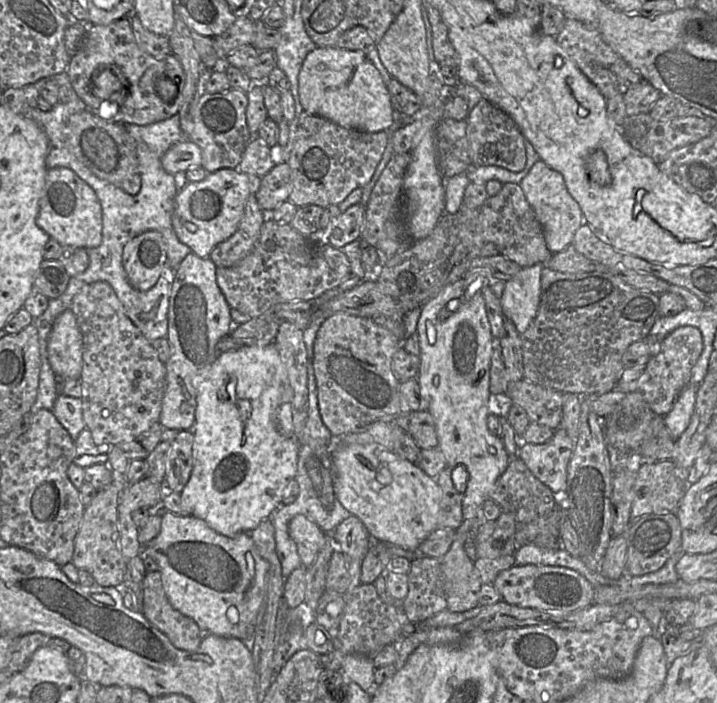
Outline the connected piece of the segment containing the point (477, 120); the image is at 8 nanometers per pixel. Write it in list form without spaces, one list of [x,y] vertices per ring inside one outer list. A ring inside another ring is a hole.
[[[482,98],[469,112],[465,120],[467,120],[471,167],[494,165],[511,172],[519,172],[524,169],[526,164],[526,139],[514,120],[506,112]]]

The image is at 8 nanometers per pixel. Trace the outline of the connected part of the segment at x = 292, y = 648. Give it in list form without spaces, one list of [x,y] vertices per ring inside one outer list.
[[[284,596],[282,597],[276,618],[274,677],[297,651],[307,648],[305,631],[313,622],[315,610],[307,601],[290,609],[285,603]]]

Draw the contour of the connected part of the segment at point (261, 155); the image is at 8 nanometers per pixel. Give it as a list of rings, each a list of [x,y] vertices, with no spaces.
[[[254,136],[247,144],[236,169],[247,175],[263,177],[275,165],[271,156],[271,147],[262,138]]]

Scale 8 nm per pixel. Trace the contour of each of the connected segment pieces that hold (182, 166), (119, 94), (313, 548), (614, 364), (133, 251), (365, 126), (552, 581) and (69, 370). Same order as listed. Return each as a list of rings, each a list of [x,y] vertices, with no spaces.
[[[184,139],[168,149],[161,162],[164,170],[169,174],[186,172],[192,167],[202,165],[201,149],[190,139]]]
[[[100,65],[93,73],[93,94],[106,101],[110,106],[121,105],[129,92],[129,81],[116,65]]]
[[[301,514],[291,519],[288,529],[290,537],[296,543],[302,564],[310,567],[316,559],[318,552],[326,543],[326,536],[330,535]]]
[[[544,266],[541,272],[540,301],[536,317],[531,322],[527,330],[523,334],[520,334],[522,341],[524,379],[555,391],[560,391],[563,393],[568,392],[580,396],[597,396],[616,389],[617,382],[621,376],[622,371],[624,370],[624,366],[622,364],[622,356],[624,352],[634,342],[644,340],[649,334],[657,318],[660,317],[659,296],[660,295],[650,291],[637,289],[627,285],[620,278],[607,270],[585,273],[564,273]]]
[[[157,231],[143,232],[124,246],[124,270],[132,287],[139,291],[147,291],[156,284],[166,263],[166,244]]]
[[[316,47],[306,56],[298,79],[301,104],[311,115],[369,133],[387,131],[394,123],[390,93],[378,69],[359,51]]]
[[[516,565],[500,572],[492,584],[508,604],[546,612],[573,612],[594,603],[595,587],[579,572],[561,566]]]
[[[71,308],[57,316],[48,340],[48,360],[59,379],[80,379],[83,339]]]

